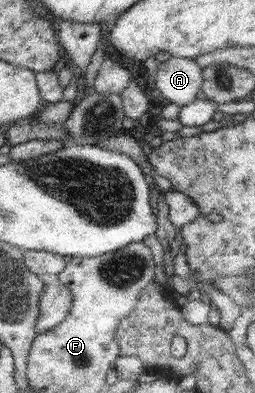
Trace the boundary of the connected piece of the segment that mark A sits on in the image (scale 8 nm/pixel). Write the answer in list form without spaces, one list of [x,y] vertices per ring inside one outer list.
[[[173,56],[158,65],[153,80],[161,94],[171,104],[180,107],[198,100],[198,95],[206,82],[203,68],[196,60]]]

